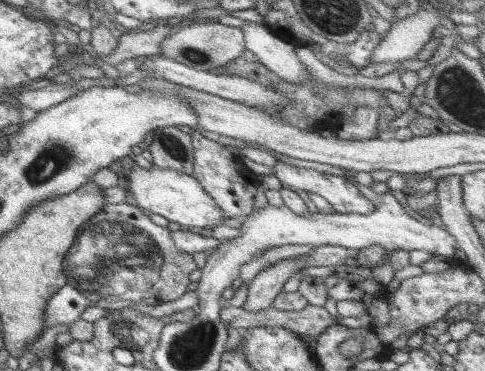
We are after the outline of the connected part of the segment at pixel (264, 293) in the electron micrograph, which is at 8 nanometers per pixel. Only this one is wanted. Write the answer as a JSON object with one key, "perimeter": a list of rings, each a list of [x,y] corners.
{"perimeter":[[[309,255],[283,259],[273,266],[261,271],[250,281],[246,300],[242,305],[245,311],[257,313],[272,305],[276,295],[282,290],[284,283],[293,275],[303,271],[303,263]]]}

